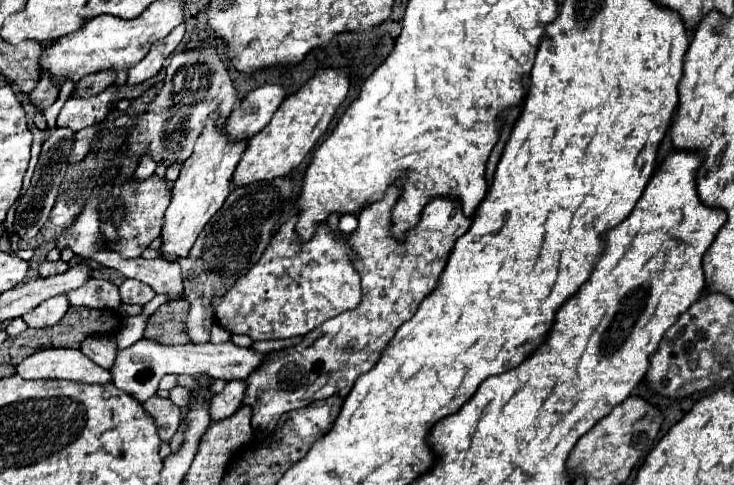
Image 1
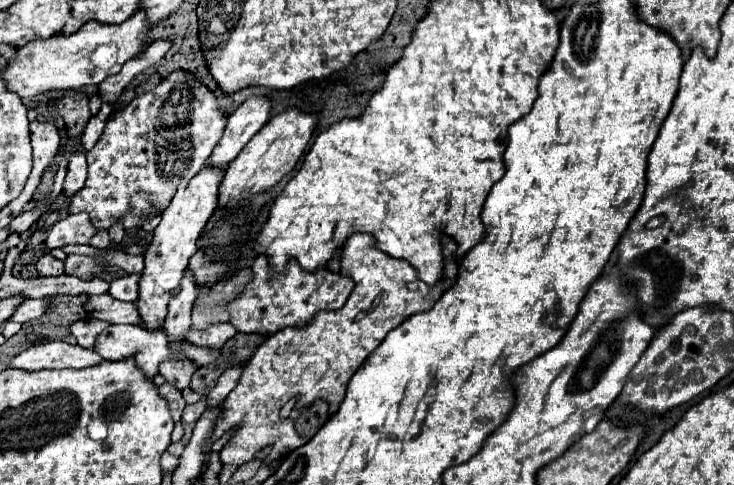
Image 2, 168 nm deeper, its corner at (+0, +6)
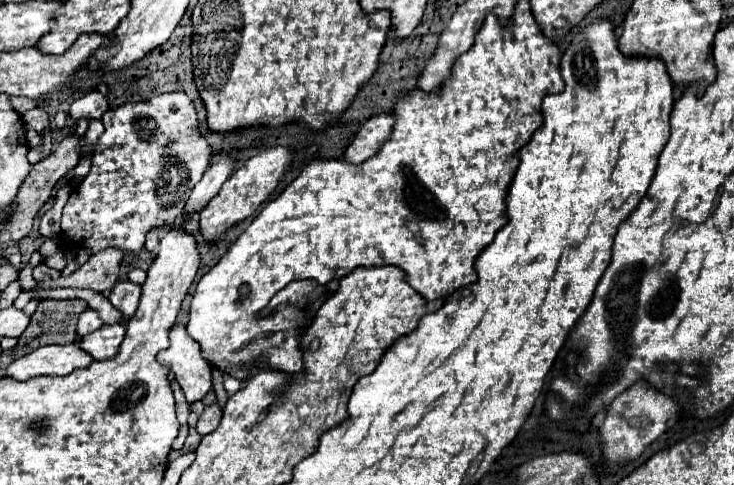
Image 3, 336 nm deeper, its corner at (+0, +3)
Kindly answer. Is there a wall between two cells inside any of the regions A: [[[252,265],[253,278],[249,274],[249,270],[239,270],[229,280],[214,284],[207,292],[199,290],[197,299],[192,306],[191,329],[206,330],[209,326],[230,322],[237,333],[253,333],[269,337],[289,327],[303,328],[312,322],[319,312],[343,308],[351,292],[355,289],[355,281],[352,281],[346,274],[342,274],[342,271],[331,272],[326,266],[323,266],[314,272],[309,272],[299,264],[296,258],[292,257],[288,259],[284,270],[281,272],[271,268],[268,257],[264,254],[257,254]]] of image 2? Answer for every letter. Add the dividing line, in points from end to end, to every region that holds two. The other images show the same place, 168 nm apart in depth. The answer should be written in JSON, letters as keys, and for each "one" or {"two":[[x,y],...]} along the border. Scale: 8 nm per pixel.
{"A":{"two":[[251,278],[225,306],[229,312],[229,321]]}}

